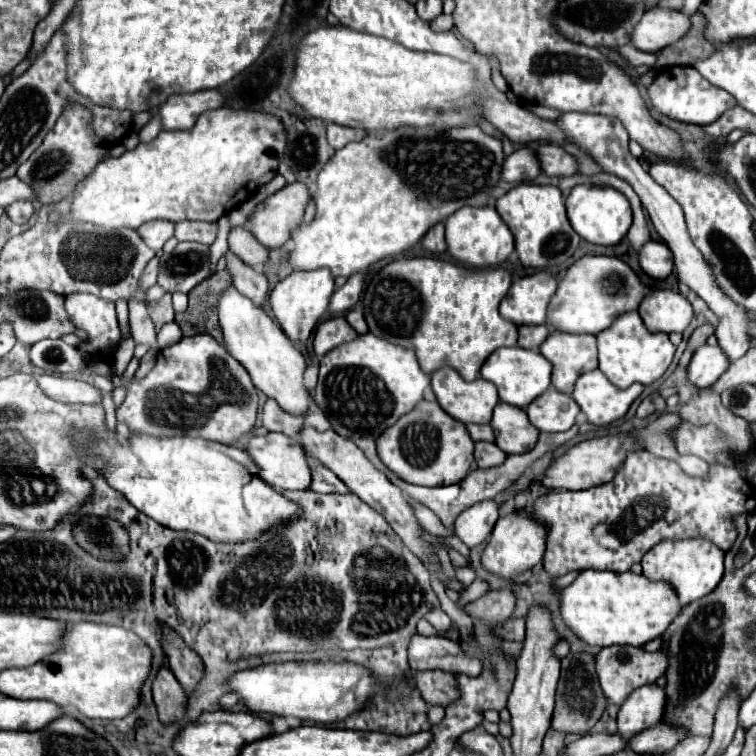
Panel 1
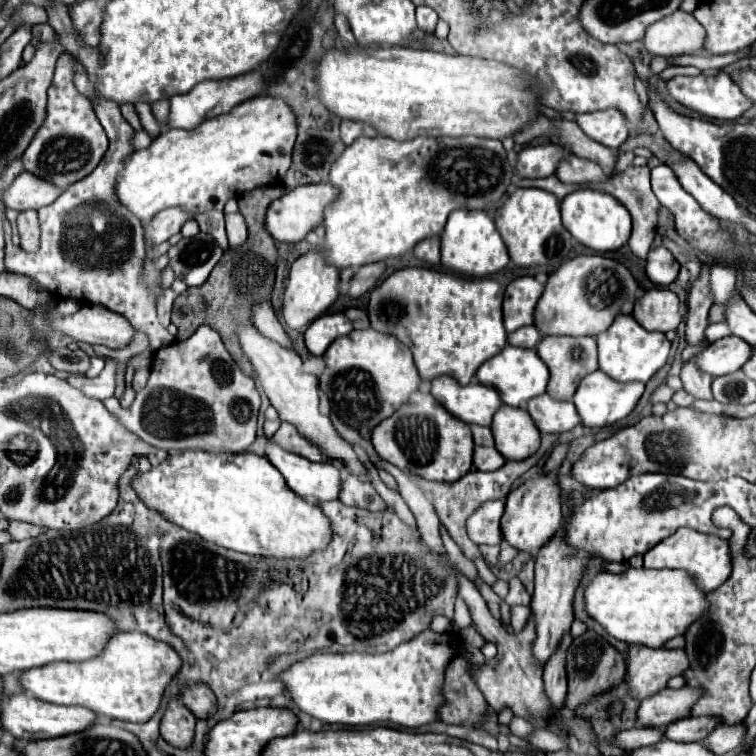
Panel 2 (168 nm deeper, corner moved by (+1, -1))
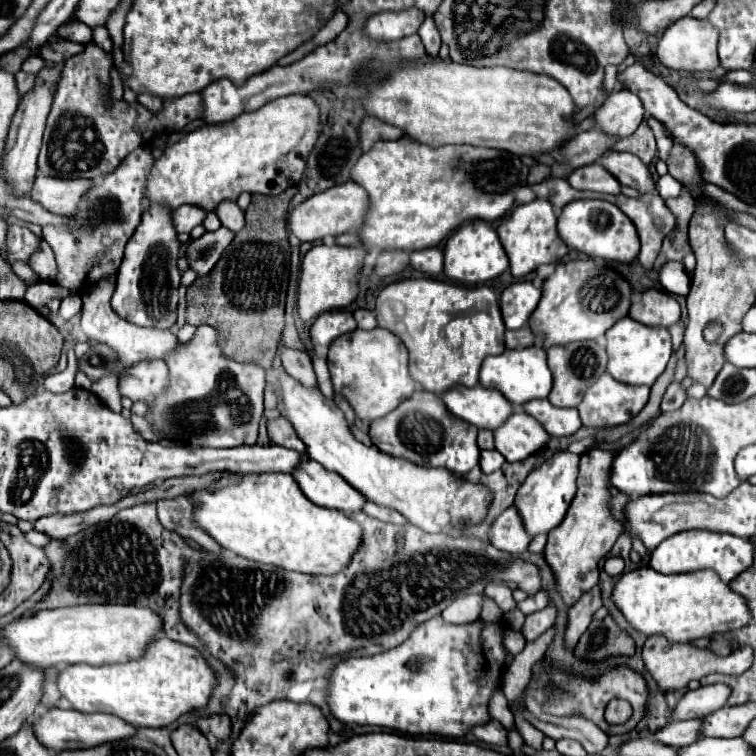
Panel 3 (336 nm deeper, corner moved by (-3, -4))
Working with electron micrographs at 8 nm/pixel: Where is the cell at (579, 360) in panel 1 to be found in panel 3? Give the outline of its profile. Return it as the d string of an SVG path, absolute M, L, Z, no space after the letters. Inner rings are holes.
M581 341L581 343L549 347L547 361L553 373L553 389L547 399L557 407L577 407L579 401L583 399L583 393L605 373L607 353L595 341Z

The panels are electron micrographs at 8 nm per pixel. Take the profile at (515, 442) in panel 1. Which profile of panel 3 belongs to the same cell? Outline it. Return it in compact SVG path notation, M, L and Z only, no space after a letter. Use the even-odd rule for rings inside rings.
M513 413L505 425L493 431L495 449L507 461L523 461L547 445L549 433L527 413Z

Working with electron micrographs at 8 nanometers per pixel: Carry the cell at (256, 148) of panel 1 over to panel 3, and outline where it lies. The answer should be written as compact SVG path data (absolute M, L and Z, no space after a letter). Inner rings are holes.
M309 95L279 97L229 123L203 125L187 133L179 143L167 147L165 153L155 159L145 197L155 203L165 203L171 209L189 203L213 211L217 203L237 199L243 191L279 195L283 189L301 181L307 153L315 147L321 131L319 107Z

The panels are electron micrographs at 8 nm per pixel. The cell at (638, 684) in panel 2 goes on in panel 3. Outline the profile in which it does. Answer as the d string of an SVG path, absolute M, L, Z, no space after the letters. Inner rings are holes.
M655 635L655 637L649 637L645 641L643 661L645 661L647 669L651 671L653 679L665 691L671 691L671 689L683 689L683 687L687 687L687 683L691 679L701 679L709 673L729 673L729 675L745 673L751 667L753 649L747 645L747 647L741 647L741 649L737 649L735 653L731 653L727 657L721 657L721 655L715 655L711 649L699 649L691 643L671 643L671 641L667 641L667 637Z

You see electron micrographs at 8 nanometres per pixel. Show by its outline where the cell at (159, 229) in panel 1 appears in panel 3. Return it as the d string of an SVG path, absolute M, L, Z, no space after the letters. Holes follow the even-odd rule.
M181 205L173 211L173 225L177 233L191 233L193 227L201 225L207 217L205 209L199 209L199 205Z

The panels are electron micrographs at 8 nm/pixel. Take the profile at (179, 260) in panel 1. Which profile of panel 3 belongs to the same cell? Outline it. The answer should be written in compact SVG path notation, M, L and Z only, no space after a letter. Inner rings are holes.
M219 227L213 233L205 233L203 237L195 239L187 247L189 255L189 267L193 267L199 275L205 275L213 269L213 265L219 261L225 247L233 241L233 233L227 227Z

